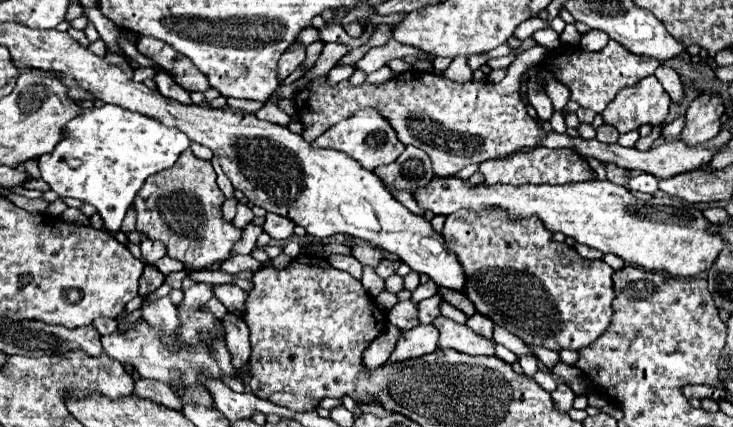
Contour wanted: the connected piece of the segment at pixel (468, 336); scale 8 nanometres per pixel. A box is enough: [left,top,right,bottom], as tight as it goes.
[432,316,494,356]

